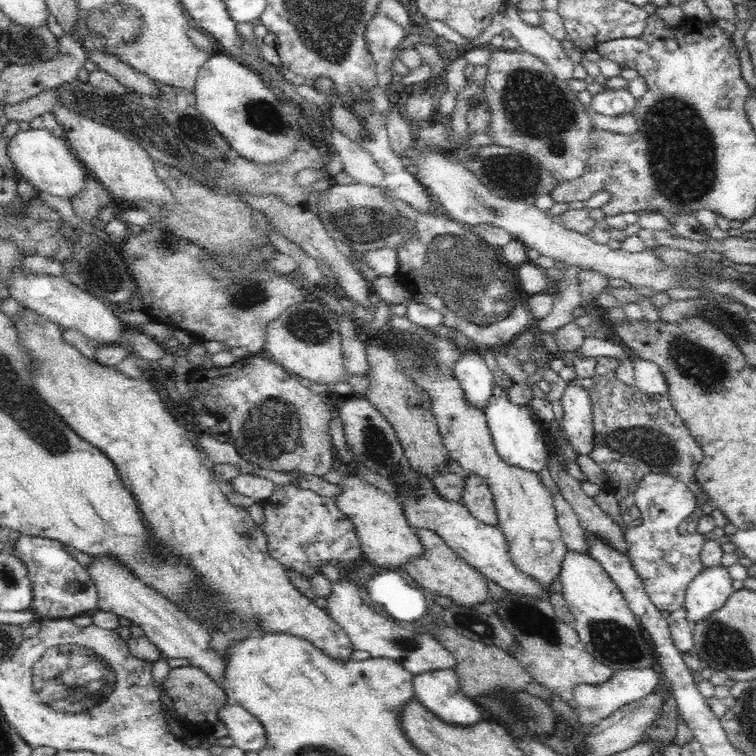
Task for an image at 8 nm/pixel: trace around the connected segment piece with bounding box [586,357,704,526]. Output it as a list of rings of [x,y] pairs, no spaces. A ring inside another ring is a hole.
[[[598,357],[595,366],[595,375],[592,379],[595,383],[586,388],[591,398],[593,406],[593,429],[594,429],[594,450],[589,456],[596,462],[608,477],[610,484],[614,487],[609,490],[613,492],[620,507],[620,516],[627,526],[638,526],[643,522],[641,513],[635,504],[635,490],[638,484],[648,474],[664,474],[680,480],[689,490],[700,492],[695,480],[695,471],[699,463],[703,460],[702,448],[695,442],[690,435],[685,422],[678,416],[676,409],[668,396],[656,394],[646,394],[636,385],[626,385],[620,382],[616,375],[616,369],[620,366],[618,357]]]

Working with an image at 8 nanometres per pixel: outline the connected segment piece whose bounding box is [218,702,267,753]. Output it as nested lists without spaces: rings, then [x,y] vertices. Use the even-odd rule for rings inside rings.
[[[227,702],[218,714],[218,721],[228,729],[233,744],[246,753],[258,752],[267,743],[264,727],[243,706]]]

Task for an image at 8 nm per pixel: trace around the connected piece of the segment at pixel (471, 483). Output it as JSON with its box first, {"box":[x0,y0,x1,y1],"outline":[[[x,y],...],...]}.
{"box":[461,473,496,526],"outline":[[[469,473],[461,501],[472,517],[490,526],[496,525],[496,511],[490,487],[478,475]]]}

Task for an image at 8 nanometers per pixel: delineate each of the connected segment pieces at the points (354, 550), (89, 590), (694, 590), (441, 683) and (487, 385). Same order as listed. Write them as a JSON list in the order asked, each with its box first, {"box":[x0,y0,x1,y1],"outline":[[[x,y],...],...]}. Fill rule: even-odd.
[{"box":[260,484,362,577],"outline":[[[284,484],[276,486],[272,497],[263,503],[264,524],[260,525],[266,535],[269,555],[275,558],[286,571],[296,571],[306,577],[314,577],[321,573],[322,566],[332,564],[342,572],[350,570],[362,556],[362,549],[358,542],[358,535],[354,530],[354,523],[349,520],[335,505],[335,500],[330,499],[306,488],[299,488],[297,484]]]},{"box":[13,535,99,619],"outline":[[[20,535],[15,542],[13,553],[15,556],[21,557],[26,562],[26,569],[31,577],[32,595],[34,595],[33,605],[31,606],[42,619],[70,619],[84,614],[86,610],[94,610],[97,608],[99,599],[95,583],[89,578],[84,565],[78,563],[60,541],[49,538],[33,537]]]},{"box":[683,564,735,626],"outline":[[[722,564],[704,567],[701,574],[690,582],[683,604],[690,626],[716,612],[735,592],[733,579]]]},{"box":[413,669,484,726],"outline":[[[454,669],[430,670],[413,678],[415,698],[444,723],[474,726],[484,720],[482,709],[461,688]]]},{"box":[452,348,493,412],"outline":[[[464,348],[460,350],[461,357],[458,357],[452,368],[454,377],[460,381],[466,404],[485,412],[485,406],[489,405],[489,398],[493,396],[492,372],[486,365],[482,352],[476,353]]]}]

